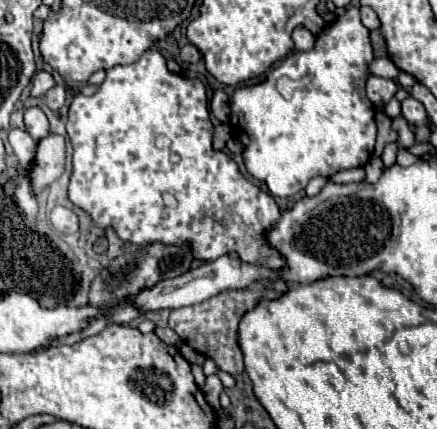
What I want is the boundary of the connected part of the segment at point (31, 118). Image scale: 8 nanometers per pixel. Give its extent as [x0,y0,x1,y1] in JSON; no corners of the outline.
[25,107,49,141]

